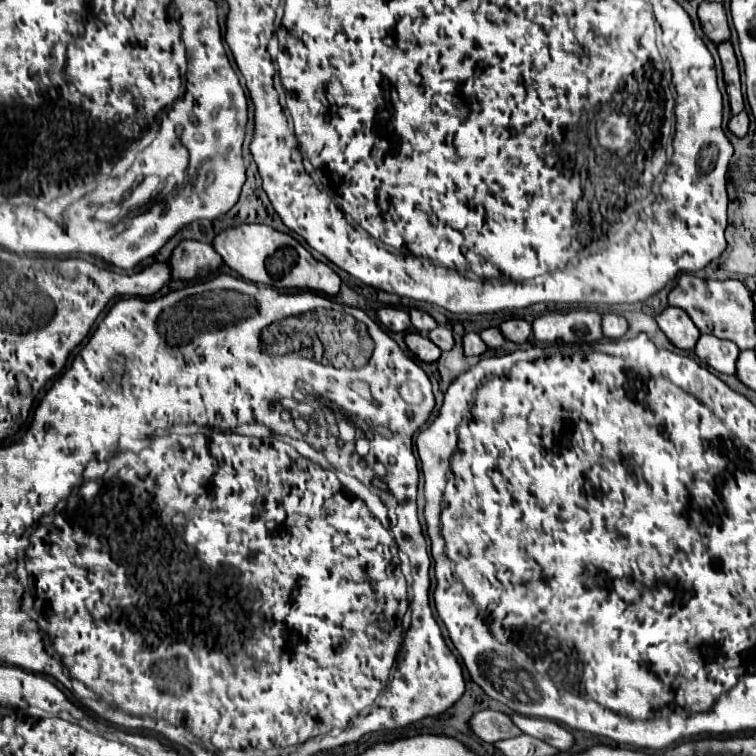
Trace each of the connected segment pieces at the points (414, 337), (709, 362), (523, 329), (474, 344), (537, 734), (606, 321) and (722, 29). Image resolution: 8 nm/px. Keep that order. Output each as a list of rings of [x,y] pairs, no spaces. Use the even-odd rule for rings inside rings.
[[[415,331],[405,335],[405,345],[411,353],[415,353],[421,361],[427,361],[427,363],[437,361],[441,355],[441,351],[439,351],[439,347],[435,347],[435,343],[431,343],[425,335],[415,333]]]
[[[701,335],[695,345],[695,353],[707,367],[735,375],[735,359],[739,355],[739,347],[735,347],[735,343],[717,339],[715,335]]]
[[[509,319],[509,321],[503,321],[499,325],[499,331],[503,333],[505,339],[513,341],[513,343],[525,343],[531,335],[531,327],[527,321],[523,319]]]
[[[467,333],[463,337],[463,351],[465,355],[483,355],[487,347],[483,347],[483,341],[479,339],[477,333]]]
[[[511,713],[509,715],[513,725],[519,727],[521,733],[531,735],[535,739],[541,739],[545,743],[549,743],[551,747],[565,751],[573,745],[573,735],[569,731],[565,731],[563,727],[559,727],[553,721],[545,721],[545,719],[535,719],[535,717],[523,717],[519,713]]]
[[[605,313],[605,315],[601,315],[601,329],[607,339],[619,339],[627,331],[627,321],[621,315]]]
[[[703,1],[699,5],[699,23],[703,33],[715,43],[723,43],[729,41],[729,25],[727,25],[727,17],[725,17],[725,9],[723,3],[709,3]]]

